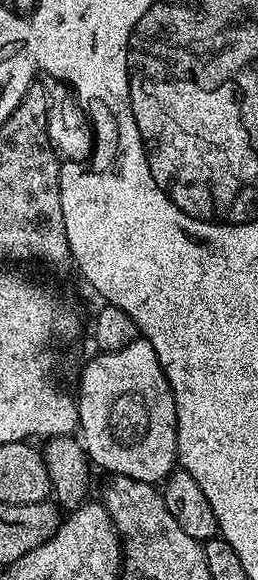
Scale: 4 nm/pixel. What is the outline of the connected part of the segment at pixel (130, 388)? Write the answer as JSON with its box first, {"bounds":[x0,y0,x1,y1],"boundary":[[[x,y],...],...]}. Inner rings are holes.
{"bounds":[76,340,178,484],"boundary":[[[139,340],[119,350],[98,352],[95,355],[95,358],[82,370],[82,379],[78,382],[78,394],[76,393],[76,401],[78,403],[78,430],[80,431],[80,441],[82,447],[86,450],[87,458],[90,459],[95,467],[103,466],[108,472],[107,475],[113,476],[119,474],[120,476],[128,476],[132,480],[144,480],[145,482],[155,484],[161,483],[170,477],[178,460],[178,445],[176,444],[178,425],[176,424],[176,404],[172,396],[172,388],[164,376],[160,360],[156,356],[156,348],[152,348],[150,342]]]}

